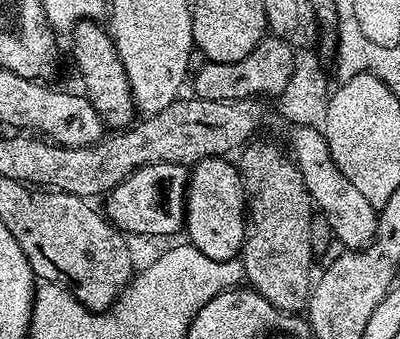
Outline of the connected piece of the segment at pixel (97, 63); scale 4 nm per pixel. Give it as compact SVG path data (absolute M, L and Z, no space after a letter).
M78 21L71 30L73 35L73 56L82 74L82 88L85 95L95 106L104 123L114 129L128 127L136 117L136 104L133 91L127 82L127 74L114 46L112 35L96 21Z

